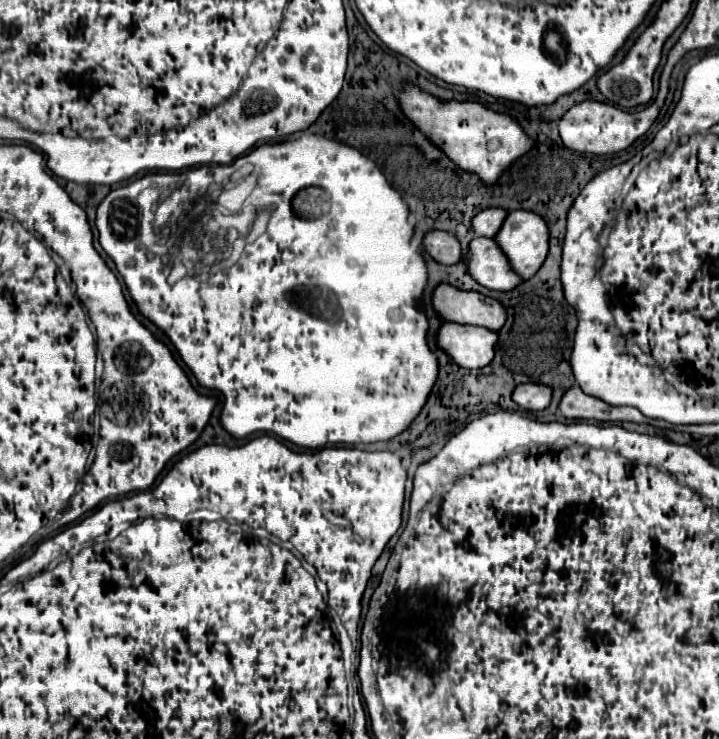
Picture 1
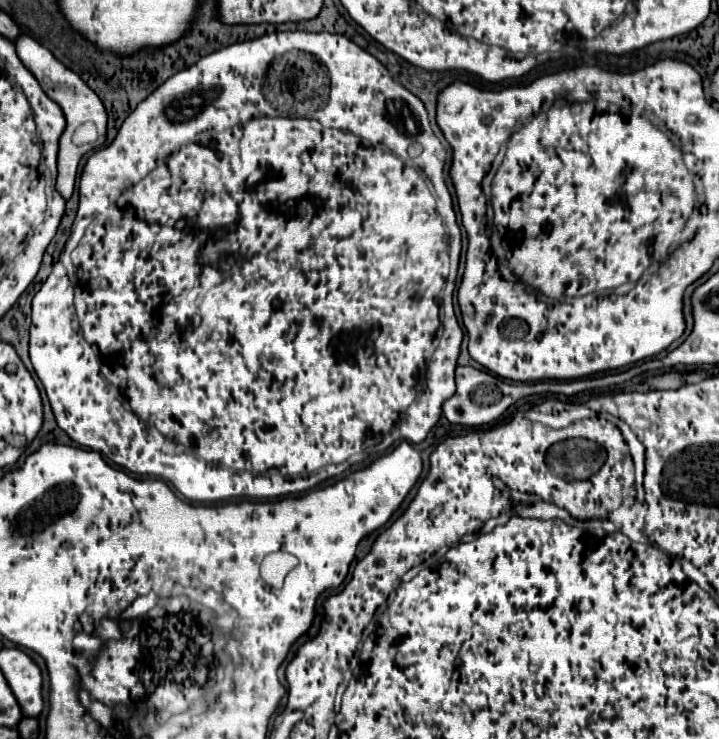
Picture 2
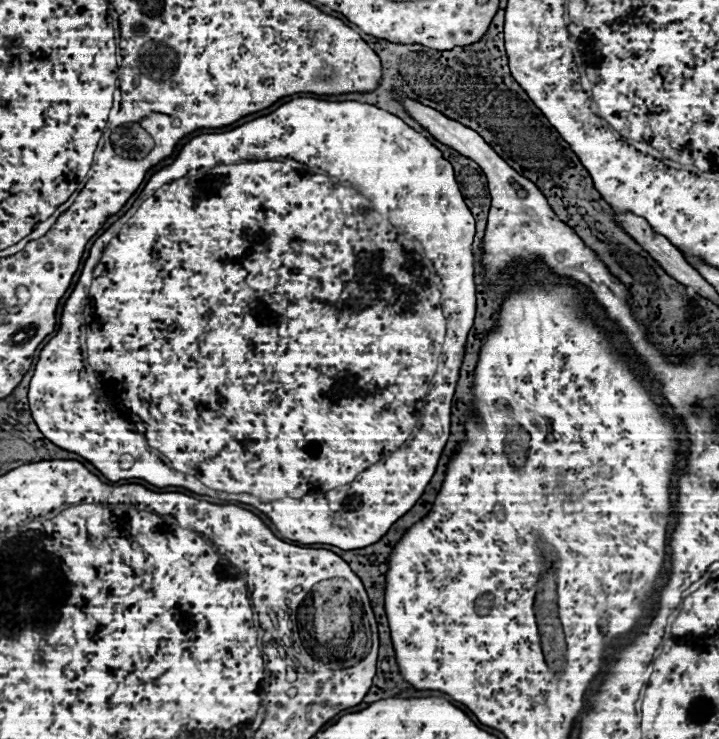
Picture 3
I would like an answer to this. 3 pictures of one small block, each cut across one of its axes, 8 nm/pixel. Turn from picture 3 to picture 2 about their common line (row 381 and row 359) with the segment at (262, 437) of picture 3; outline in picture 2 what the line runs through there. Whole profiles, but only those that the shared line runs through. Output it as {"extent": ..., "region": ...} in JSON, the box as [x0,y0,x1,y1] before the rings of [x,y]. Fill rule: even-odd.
{"extent":[30,30,464,502],"region":[[[300,30],[264,34],[212,52],[168,78],[164,86],[156,88],[132,110],[114,142],[88,158],[80,176],[80,206],[72,234],[52,274],[32,300],[30,360],[46,390],[58,426],[74,442],[102,452],[114,464],[134,474],[170,482],[192,502],[276,498],[308,492],[326,480],[326,476],[318,478],[318,470],[326,466],[338,466],[364,452],[384,452],[398,440],[422,442],[440,420],[442,404],[456,390],[454,370],[464,340],[464,332],[452,310],[462,232],[444,182],[444,164],[446,150],[428,122],[422,100],[394,82],[372,54],[341,34]],[[324,126],[336,126],[336,130]],[[376,144],[384,144],[388,150]],[[402,158],[410,160],[412,166]],[[418,170],[428,170],[428,182]],[[436,204],[440,214],[436,212]],[[402,416],[404,422],[398,422]]]}

